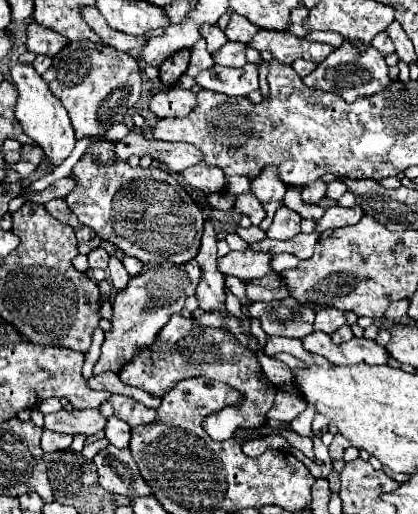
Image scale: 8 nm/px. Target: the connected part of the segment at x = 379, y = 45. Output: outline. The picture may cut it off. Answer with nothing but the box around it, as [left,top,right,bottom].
[371,32,395,56]

